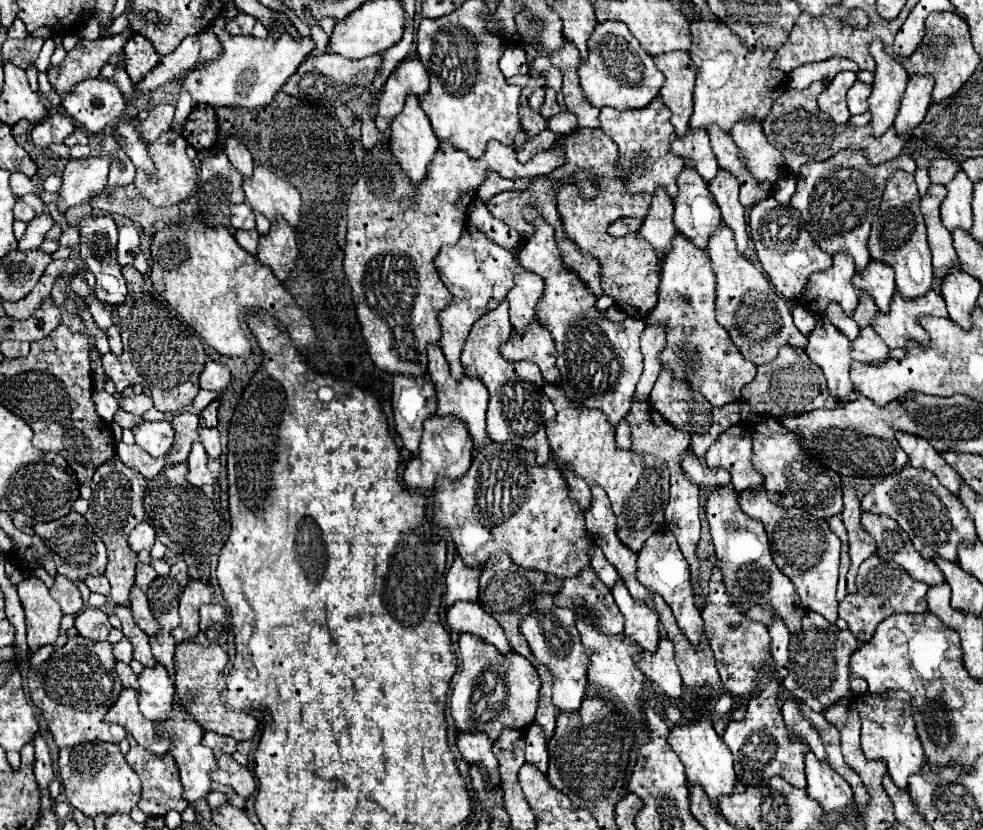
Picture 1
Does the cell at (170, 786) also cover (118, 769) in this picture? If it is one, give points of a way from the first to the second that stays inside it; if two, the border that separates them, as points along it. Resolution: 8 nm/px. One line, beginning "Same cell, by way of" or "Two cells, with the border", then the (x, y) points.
Two cells, with the border (125, 755), (127, 764), (136, 772), (141, 781), (140, 800), (136, 806)

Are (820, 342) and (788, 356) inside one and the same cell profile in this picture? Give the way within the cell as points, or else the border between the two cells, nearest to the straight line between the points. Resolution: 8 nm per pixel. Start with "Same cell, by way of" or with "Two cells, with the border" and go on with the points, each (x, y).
Two cells, with the border (805, 349), (809, 360), (817, 364), (823, 371), (829, 394), (836, 398), (836, 400), (843, 402)

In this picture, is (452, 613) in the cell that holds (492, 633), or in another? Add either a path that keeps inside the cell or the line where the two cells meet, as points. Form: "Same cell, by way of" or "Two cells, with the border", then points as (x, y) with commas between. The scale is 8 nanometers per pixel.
Same cell, by way of (491, 629)

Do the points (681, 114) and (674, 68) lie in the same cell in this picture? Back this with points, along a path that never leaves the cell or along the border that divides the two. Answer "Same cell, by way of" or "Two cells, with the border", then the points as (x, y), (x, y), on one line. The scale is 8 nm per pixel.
Same cell, by way of (675, 92)

